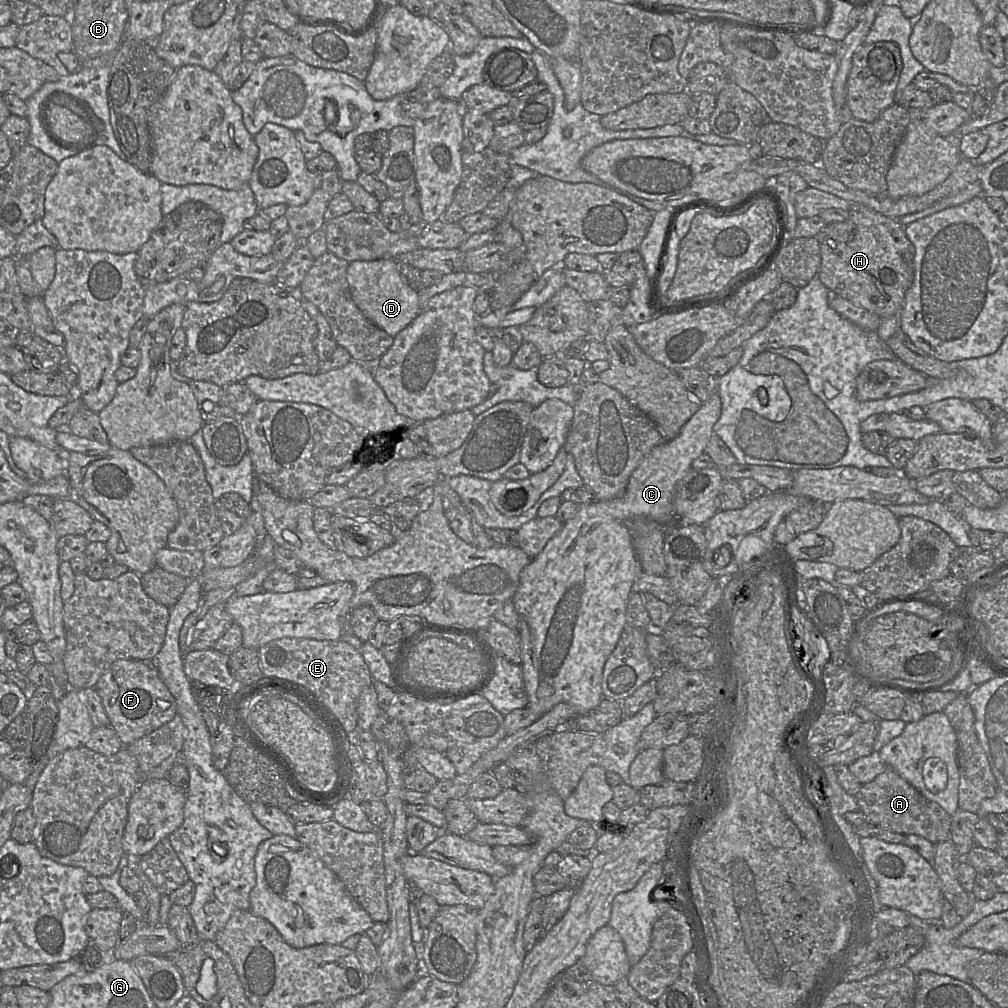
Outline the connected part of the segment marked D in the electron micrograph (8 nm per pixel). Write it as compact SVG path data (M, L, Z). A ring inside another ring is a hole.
M393 258L350 262L347 280L357 307L373 324L392 337L406 328L420 312L419 292L408 285Z

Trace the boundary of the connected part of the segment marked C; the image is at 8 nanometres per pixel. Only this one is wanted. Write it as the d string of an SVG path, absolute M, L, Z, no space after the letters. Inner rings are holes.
M717 390L701 403L677 437L655 446L642 459L632 472L621 498L579 505L576 515L563 523L561 531L521 571L518 588L511 600L519 618L521 668L528 696L527 707L533 712L544 715L558 703L565 702L577 710L577 715L584 715L600 704L603 699L601 682L604 665L626 625L628 598L643 572L624 521L630 517L644 517L663 526L669 518L677 521L673 506L676 486L692 468L692 462L704 453L720 415L721 400Z

